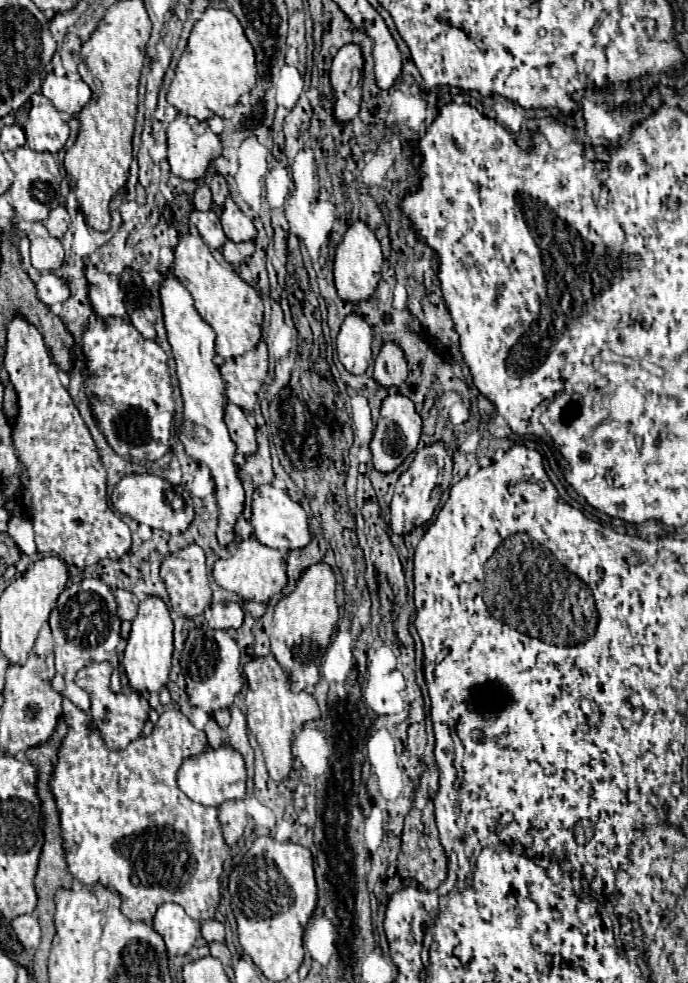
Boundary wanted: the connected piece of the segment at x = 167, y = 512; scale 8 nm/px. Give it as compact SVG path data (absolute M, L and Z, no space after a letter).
M126 475L122 477L112 495L110 501L114 505L114 509L118 509L122 515L132 517L138 523L146 523L152 529L162 529L166 533L182 533L188 529L188 525L194 519L194 509L192 509L192 501L188 495L178 495L174 491L174 485L170 485L168 481L156 477L156 475Z

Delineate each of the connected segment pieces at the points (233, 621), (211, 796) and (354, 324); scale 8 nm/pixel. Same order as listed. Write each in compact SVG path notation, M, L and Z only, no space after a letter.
M222 601L210 607L210 621L208 625L212 629L238 629L242 625L244 613L236 603L230 601Z
M222 743L218 749L206 745L198 755L190 755L182 761L178 769L178 787L196 803L220 807L228 799L246 799L246 767L242 755Z
M348 315L336 339L338 359L352 375L362 375L372 361L372 331L358 315Z

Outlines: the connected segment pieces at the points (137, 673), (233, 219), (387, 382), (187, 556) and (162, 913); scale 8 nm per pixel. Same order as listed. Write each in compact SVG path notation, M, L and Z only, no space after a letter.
M152 595L144 601L140 601L140 609L136 619L132 621L132 631L128 637L128 645L124 651L124 659L122 665L126 669L126 677L130 681L130 685L136 691L160 691L166 681L168 681L168 673L170 673L170 663L172 663L172 619L168 613L166 603Z
M228 195L222 215L220 215L220 223L222 229L226 233L226 237L234 243L240 241L252 241L256 237L256 227L252 225L252 221L240 211L240 207L232 201L232 197Z
M386 343L380 355L376 357L376 365L374 365L376 383L386 389L400 387L406 381L406 375L408 375L408 365L404 353L396 343Z
M190 545L186 549L178 551L176 555L166 557L160 567L160 577L166 583L166 589L170 595L170 605L178 615L196 617L208 609L210 599L212 599L212 591L210 591L210 583L208 583L206 557L198 545Z
M164 903L154 915L154 929L162 935L168 953L186 955L196 937L200 935L200 923L186 915L176 903Z

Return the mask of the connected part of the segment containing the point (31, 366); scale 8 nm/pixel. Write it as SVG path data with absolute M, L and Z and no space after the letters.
M14 315L6 327L6 353L4 369L18 395L18 415L12 421L12 441L22 465L22 507L26 509L34 533L36 547L40 553L56 553L68 565L88 567L100 559L118 559L130 551L130 529L122 519L108 507L106 501L106 469L102 467L100 455L96 451L94 439L82 421L76 405L72 403L68 391L58 379L58 367L52 363L48 349L42 341L40 331L24 319L24 315Z

